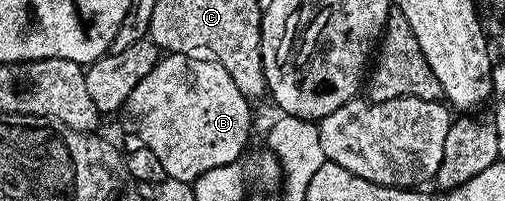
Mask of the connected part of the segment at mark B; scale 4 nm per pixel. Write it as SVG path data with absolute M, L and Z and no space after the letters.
M166 53L158 57L155 68L135 84L135 92L127 96L125 105L119 111L125 134L134 134L159 156L165 169L166 179L174 178L177 182L196 183L203 172L211 168L219 168L223 164L231 164L242 157L245 141L249 138L249 106L250 99L235 88L235 80L223 68L223 64L209 56L193 54Z

